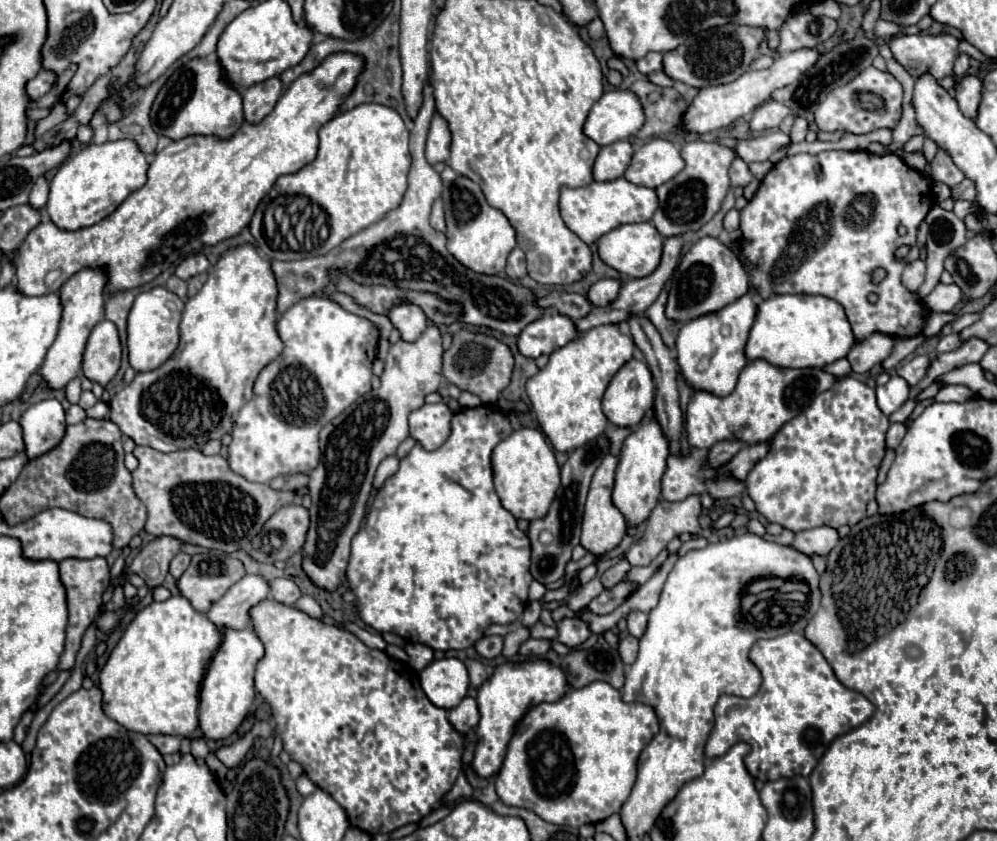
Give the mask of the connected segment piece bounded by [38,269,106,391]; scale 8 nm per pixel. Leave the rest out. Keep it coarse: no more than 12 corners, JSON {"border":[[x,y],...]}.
{"border":[[82,269],[60,289],[62,319],[38,371],[48,389],[80,373],[102,319],[106,275]]}

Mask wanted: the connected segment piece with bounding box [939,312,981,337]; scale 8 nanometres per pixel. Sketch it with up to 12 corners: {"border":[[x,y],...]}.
{"border":[[981,312],[962,315],[953,324],[943,327],[942,337],[972,325]]}

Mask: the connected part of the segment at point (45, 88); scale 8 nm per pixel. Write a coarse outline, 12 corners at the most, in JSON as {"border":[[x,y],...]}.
{"border":[[40,71],[26,83],[30,101],[38,101],[52,89],[54,75]]}

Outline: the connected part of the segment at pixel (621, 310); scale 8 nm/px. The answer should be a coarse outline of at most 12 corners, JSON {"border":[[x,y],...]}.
{"border":[[680,239],[664,241],[662,261],[642,279],[628,279],[606,307],[574,321],[584,333],[596,325],[642,315],[678,265]]}

